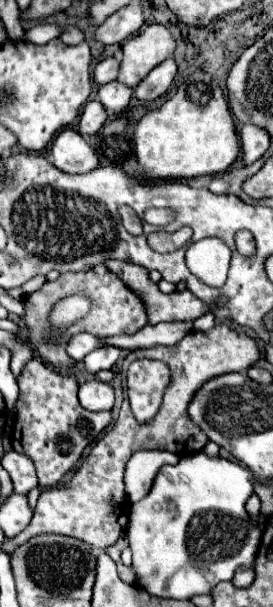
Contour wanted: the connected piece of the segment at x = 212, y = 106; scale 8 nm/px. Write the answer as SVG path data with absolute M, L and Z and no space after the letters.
M196 72L186 78L186 82L176 90L176 94L164 102L160 108L148 112L134 130L134 152L138 166L142 168L146 180L190 180L196 176L212 176L224 172L240 152L236 126L232 114L228 110L228 102L224 98L222 88L206 74Z

